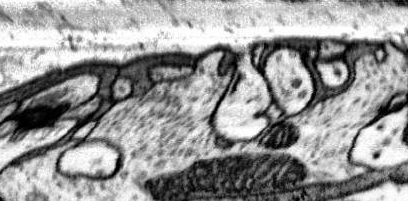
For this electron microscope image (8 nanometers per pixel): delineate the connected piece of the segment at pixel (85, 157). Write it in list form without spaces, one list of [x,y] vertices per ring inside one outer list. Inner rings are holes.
[[[82,141],[66,149],[58,161],[58,171],[76,177],[110,177],[118,169],[118,151],[106,141]]]

